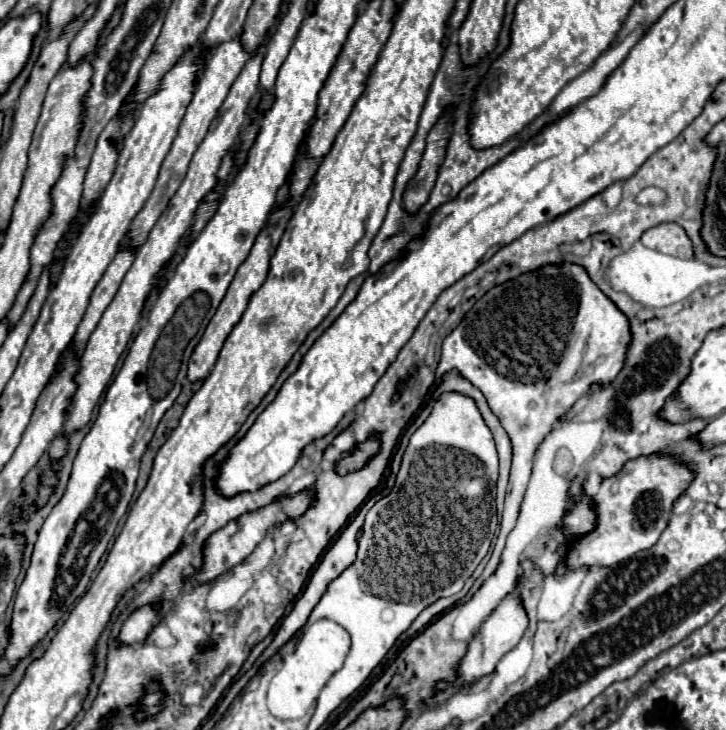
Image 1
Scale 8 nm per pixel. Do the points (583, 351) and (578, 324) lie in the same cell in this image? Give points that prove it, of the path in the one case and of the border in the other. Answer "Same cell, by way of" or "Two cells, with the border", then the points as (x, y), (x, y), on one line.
Same cell, by way of (578, 339)

